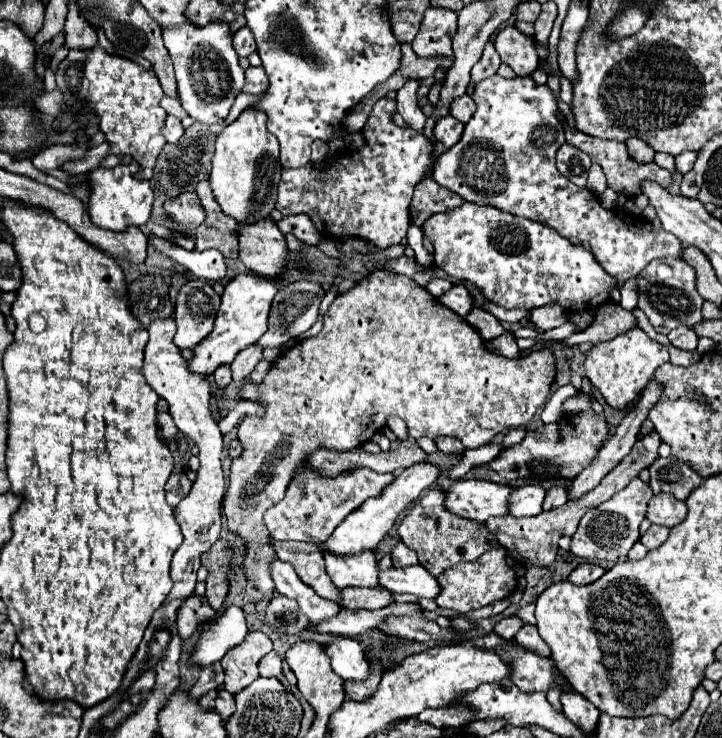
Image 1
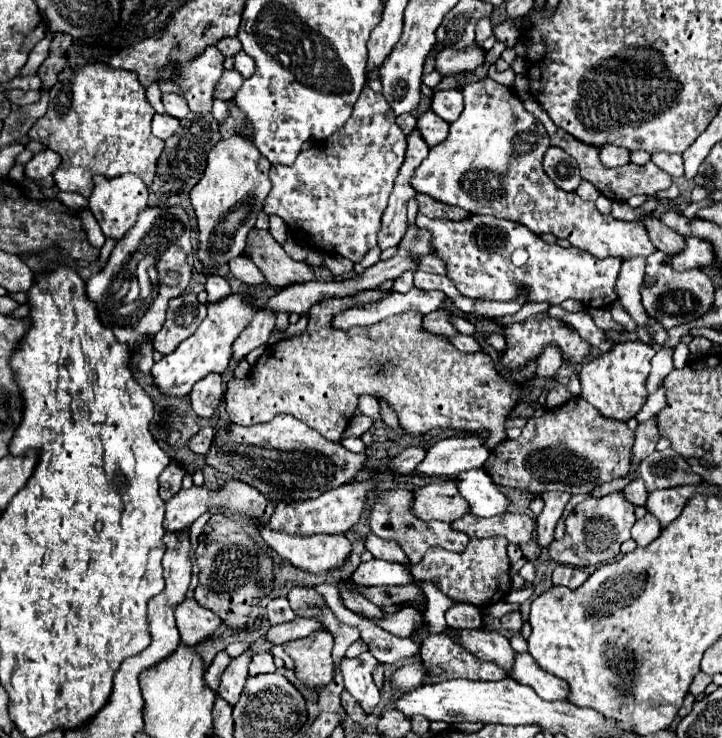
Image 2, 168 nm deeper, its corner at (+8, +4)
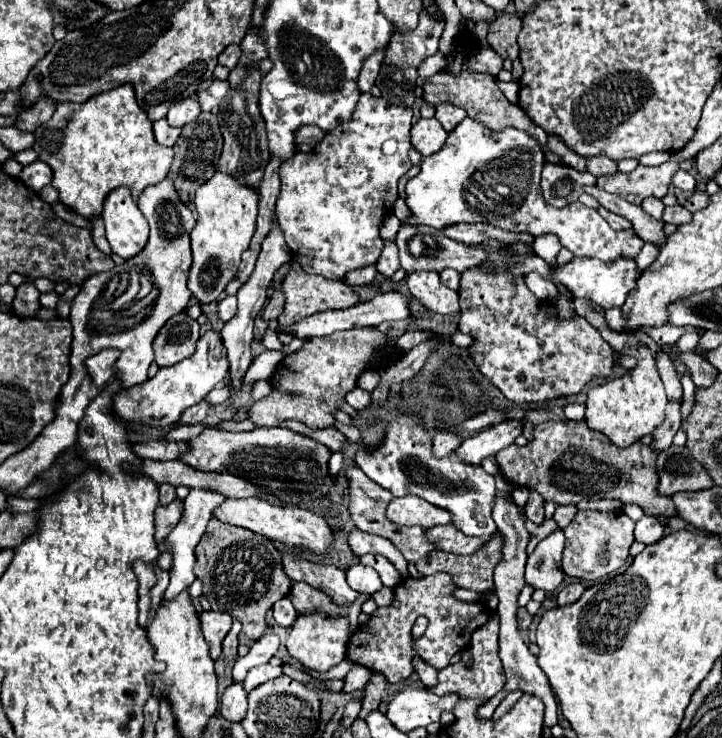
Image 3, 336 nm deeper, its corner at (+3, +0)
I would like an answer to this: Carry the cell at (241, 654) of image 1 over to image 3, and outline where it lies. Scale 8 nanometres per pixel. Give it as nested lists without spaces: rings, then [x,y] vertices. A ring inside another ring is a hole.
[[[230,684],[222,696],[220,716],[230,722],[242,722],[246,716],[246,692],[242,684]]]

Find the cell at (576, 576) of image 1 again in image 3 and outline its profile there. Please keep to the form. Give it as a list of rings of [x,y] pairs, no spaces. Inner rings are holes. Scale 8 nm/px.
[[[574,582],[574,584],[564,586],[564,588],[560,590],[560,594],[558,594],[558,606],[574,604],[574,602],[582,596],[584,590],[586,590],[586,588],[584,588],[584,584],[580,584],[580,582]]]

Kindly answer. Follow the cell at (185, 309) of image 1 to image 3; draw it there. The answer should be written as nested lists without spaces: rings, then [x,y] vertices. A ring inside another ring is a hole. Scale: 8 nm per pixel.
[[[184,312],[172,316],[168,324],[158,332],[154,340],[154,362],[164,366],[174,366],[176,362],[192,356],[196,352],[196,342],[200,326],[196,320],[190,320]]]

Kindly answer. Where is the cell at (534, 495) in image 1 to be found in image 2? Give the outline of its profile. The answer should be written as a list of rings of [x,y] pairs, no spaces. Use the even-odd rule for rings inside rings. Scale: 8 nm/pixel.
[[[483,468],[467,470],[455,478],[459,480],[459,490],[463,492],[463,498],[471,504],[473,516],[491,518],[507,512],[511,500],[503,492],[499,492],[499,488],[493,484]]]

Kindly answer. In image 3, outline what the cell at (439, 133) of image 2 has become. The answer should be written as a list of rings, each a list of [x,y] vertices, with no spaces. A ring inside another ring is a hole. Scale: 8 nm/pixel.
[[[420,118],[414,126],[412,126],[412,148],[416,148],[424,158],[436,154],[444,142],[448,138],[448,132],[440,126],[440,122],[436,118],[424,120]]]

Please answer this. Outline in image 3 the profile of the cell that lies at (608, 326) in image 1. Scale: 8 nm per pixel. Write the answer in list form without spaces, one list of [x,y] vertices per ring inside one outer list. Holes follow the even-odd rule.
[[[694,330],[694,332],[690,332],[690,334],[684,334],[684,336],[676,342],[676,346],[678,346],[682,352],[690,352],[692,348],[698,346],[698,340],[700,340],[700,336],[702,336],[704,332],[706,332],[706,330]]]

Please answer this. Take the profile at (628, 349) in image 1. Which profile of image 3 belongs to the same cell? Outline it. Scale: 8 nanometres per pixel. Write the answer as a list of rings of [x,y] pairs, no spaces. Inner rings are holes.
[[[640,348],[638,366],[622,378],[608,380],[604,386],[596,386],[588,392],[586,400],[586,424],[590,430],[602,432],[614,446],[628,448],[642,436],[652,434],[664,420],[664,408],[668,404],[662,380],[658,376],[652,352]]]

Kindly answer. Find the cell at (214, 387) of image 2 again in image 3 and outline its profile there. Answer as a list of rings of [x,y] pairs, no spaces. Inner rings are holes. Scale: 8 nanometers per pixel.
[[[202,400],[202,402],[194,404],[192,408],[188,408],[186,412],[182,412],[178,424],[180,424],[180,426],[184,426],[184,424],[200,424],[200,422],[206,418],[208,410],[210,410],[210,404]]]

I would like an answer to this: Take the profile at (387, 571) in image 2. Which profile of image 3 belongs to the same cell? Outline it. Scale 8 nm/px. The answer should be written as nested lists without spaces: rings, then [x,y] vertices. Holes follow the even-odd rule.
[[[354,564],[346,570],[346,580],[348,586],[356,592],[364,592],[364,594],[374,594],[382,588],[380,576],[376,574],[374,568],[364,566],[364,564]]]

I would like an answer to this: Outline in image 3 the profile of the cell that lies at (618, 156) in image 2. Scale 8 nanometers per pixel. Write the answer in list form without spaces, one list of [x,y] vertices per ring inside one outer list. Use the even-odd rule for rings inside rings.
[[[596,156],[596,158],[588,158],[586,162],[586,170],[594,176],[606,176],[606,174],[614,174],[616,172],[616,162],[614,160],[606,160],[606,156]]]

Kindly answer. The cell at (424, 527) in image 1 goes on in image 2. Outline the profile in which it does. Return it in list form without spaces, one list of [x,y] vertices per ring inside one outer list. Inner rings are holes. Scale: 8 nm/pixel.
[[[395,488],[395,490],[381,492],[377,504],[371,510],[369,524],[371,524],[373,534],[377,534],[379,538],[399,542],[411,564],[419,564],[423,560],[425,552],[429,548],[433,548],[433,546],[441,546],[441,548],[445,548],[449,552],[463,552],[465,546],[469,544],[469,536],[465,532],[459,532],[459,530],[451,528],[451,524],[425,522],[425,520],[417,518],[413,514],[413,492],[409,492],[405,488]]]

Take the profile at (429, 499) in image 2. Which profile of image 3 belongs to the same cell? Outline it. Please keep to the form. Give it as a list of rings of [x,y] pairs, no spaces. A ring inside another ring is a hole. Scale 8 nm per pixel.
[[[418,496],[394,498],[386,508],[386,518],[392,520],[394,524],[404,524],[404,526],[410,524],[422,528],[450,524],[448,512],[444,512],[442,508],[434,508],[434,504],[428,504]]]

